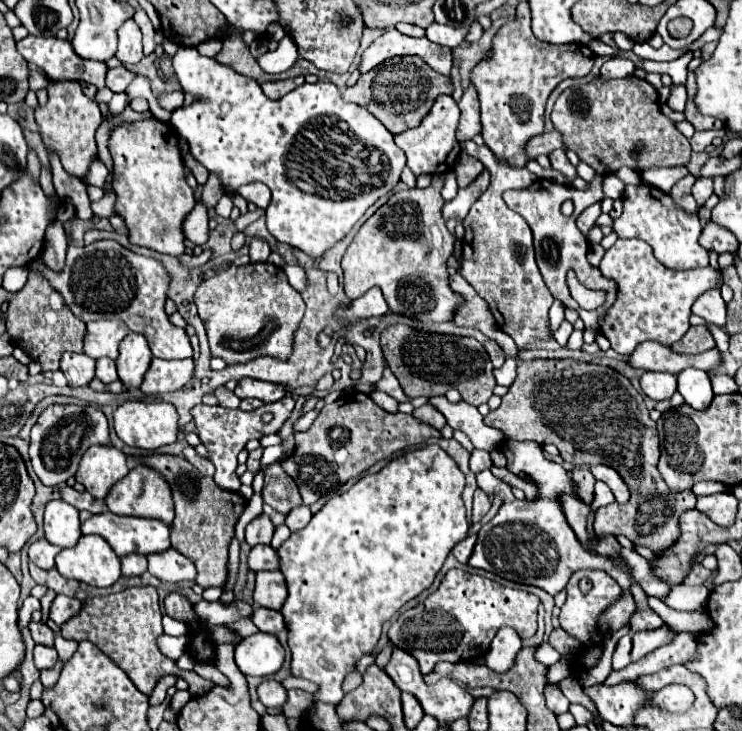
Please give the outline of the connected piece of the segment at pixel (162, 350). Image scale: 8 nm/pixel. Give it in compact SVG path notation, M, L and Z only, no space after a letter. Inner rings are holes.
M95 241L87 247L67 247L67 265L61 273L49 271L45 265L37 265L55 289L63 295L65 303L81 321L97 319L121 319L135 333L143 333L153 357L159 359L187 359L193 355L193 347L185 329L169 323L165 313L165 291L169 285L167 271L151 257L135 255L121 247L117 241Z

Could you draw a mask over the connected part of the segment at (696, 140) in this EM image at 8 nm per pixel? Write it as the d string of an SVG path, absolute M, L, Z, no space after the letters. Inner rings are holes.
M725 129L708 130L703 133L695 133L689 141L693 151L705 151L705 147L713 141L716 137L723 138L725 136Z

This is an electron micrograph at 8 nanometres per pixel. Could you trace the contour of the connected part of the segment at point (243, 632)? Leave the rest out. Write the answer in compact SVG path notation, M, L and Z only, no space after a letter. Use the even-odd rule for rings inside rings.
M245 617L245 619L239 619L239 621L235 621L235 623L231 623L229 629L237 633L237 635L235 635L237 639L245 639L247 635L253 635L253 633L259 631L259 629L255 627L255 623L253 623L251 619L247 619L247 617Z

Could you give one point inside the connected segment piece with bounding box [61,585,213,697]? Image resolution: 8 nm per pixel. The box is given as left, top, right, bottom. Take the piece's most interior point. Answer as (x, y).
(124, 625)

